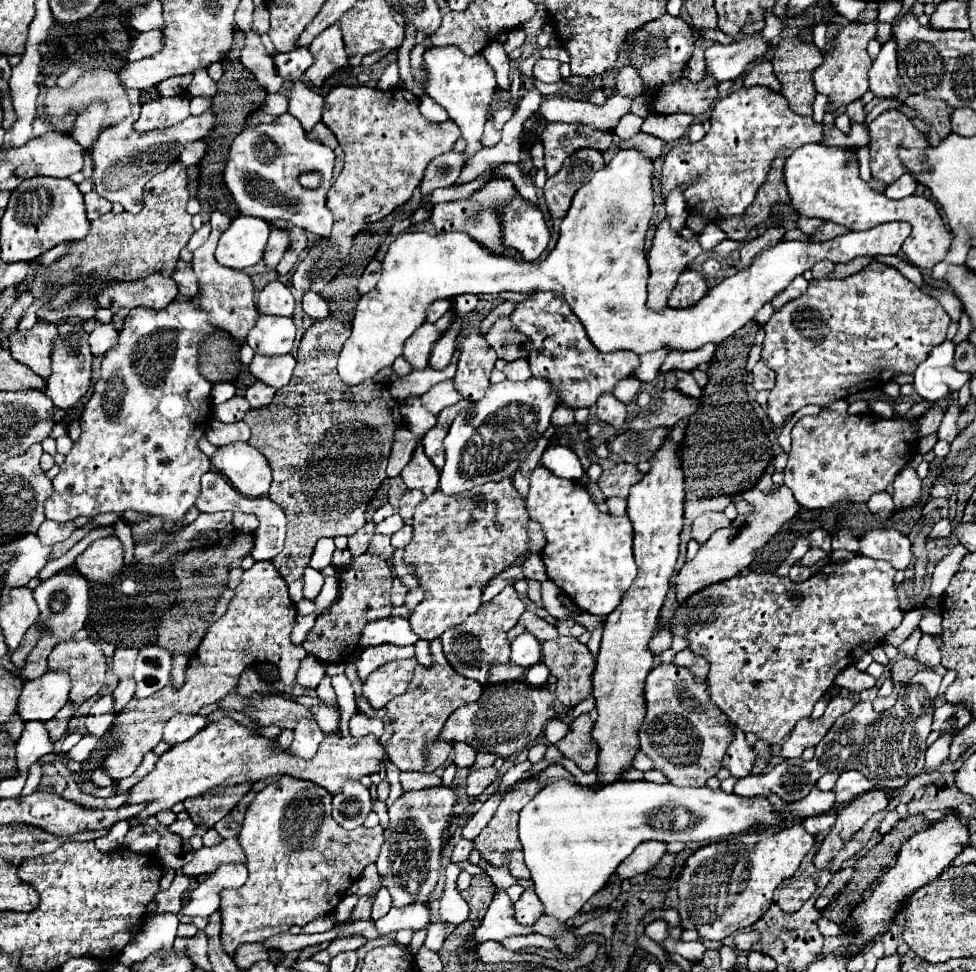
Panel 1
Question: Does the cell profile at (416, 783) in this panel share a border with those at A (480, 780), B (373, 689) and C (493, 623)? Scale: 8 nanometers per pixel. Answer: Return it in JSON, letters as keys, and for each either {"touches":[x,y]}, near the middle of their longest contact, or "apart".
{"A":"apart","B":"apart","C":"apart"}

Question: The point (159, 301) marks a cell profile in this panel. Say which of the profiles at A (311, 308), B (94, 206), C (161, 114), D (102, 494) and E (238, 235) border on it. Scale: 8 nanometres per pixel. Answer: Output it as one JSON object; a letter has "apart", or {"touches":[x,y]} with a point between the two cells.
{"A":"apart","B":"apart","C":"apart","D":{"touches":[154,309]},"E":"apart"}

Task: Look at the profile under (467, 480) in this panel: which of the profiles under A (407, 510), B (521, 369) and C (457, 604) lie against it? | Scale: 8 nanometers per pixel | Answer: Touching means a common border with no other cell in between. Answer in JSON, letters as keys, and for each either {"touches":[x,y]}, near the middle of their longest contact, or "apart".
{"A":"apart","B":{"touches":[518,380]},"C":{"touches":[472,487]}}

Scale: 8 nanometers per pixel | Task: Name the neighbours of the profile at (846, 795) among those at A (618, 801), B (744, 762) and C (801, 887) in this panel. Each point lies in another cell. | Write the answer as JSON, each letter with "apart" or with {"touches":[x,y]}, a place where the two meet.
{"A":{"touches":[834,798]},"B":"apart","C":"apart"}

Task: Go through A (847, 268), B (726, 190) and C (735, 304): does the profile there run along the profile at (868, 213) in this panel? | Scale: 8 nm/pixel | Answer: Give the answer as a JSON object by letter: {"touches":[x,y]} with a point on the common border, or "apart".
{"A":"apart","B":{"touches":[801,146]},"C":{"touches":[885,222]}}

